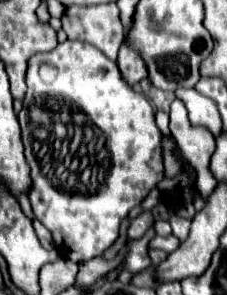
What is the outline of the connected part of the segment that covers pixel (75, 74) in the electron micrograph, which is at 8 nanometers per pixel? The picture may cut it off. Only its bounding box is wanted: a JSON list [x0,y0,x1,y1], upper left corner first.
[18,40,164,264]

